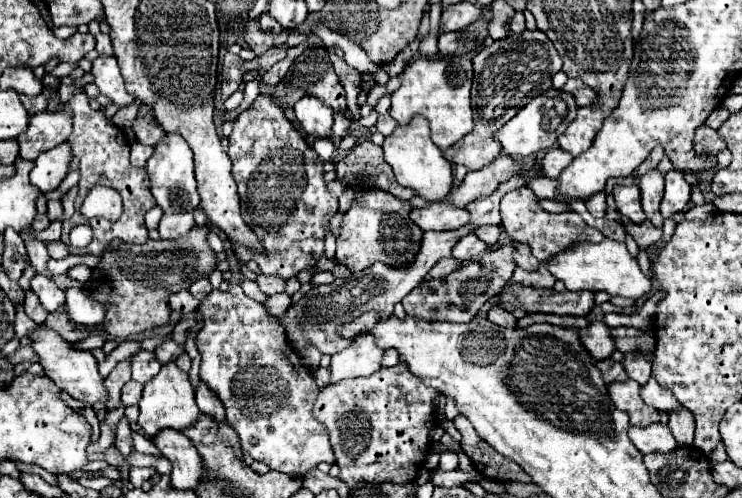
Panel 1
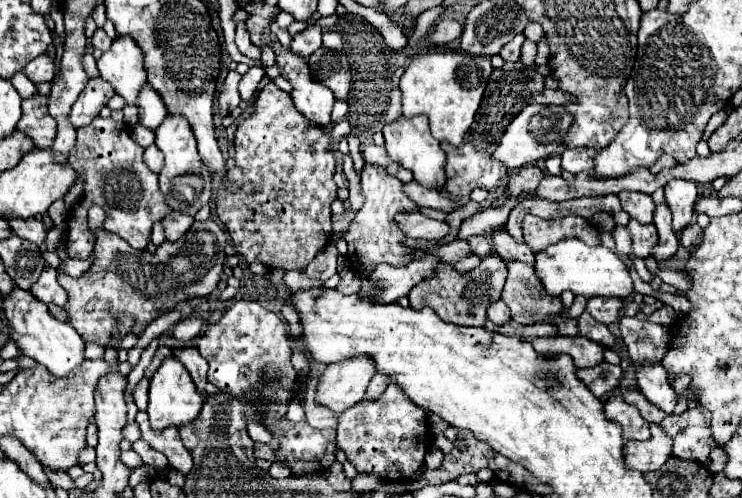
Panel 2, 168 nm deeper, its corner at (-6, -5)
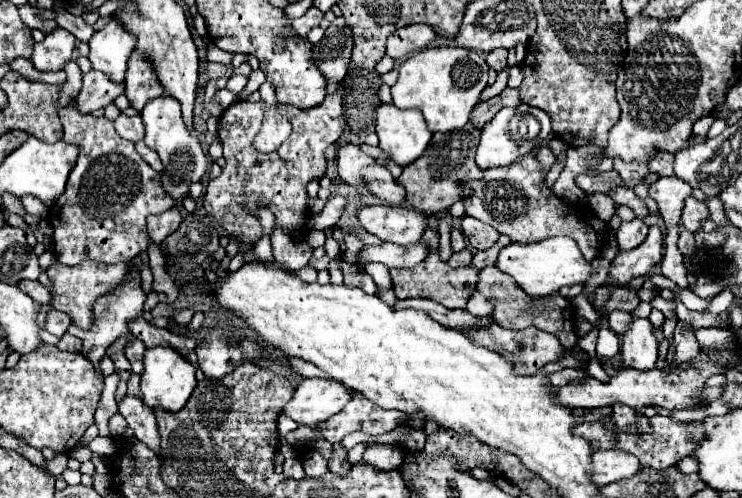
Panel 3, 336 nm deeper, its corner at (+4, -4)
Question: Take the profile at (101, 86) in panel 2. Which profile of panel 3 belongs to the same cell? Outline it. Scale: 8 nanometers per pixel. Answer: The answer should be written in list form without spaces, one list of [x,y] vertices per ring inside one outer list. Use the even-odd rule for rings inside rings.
[[[90,71],[84,75],[84,85],[74,105],[80,113],[92,113],[96,109],[106,107],[122,93],[124,93],[124,85],[114,85],[106,75],[98,71]]]

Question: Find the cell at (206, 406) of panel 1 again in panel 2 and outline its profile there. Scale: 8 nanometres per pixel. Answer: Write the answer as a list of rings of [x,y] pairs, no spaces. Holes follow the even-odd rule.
[[[190,344],[190,346],[184,346],[184,348],[172,348],[172,352],[174,352],[174,356],[186,366],[186,370],[190,372],[190,376],[192,376],[198,392],[202,392],[204,396],[208,396],[206,390],[204,390],[204,386],[206,386],[206,382],[208,382],[208,380],[206,380],[208,362],[200,356],[198,348]]]

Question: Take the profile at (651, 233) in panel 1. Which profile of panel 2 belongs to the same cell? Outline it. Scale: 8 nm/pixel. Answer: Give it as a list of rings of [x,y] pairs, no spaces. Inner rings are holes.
[[[630,220],[626,228],[628,228],[630,238],[632,238],[634,256],[636,256],[636,258],[646,258],[646,256],[650,256],[652,248],[654,248],[656,242],[658,242],[656,226],[654,226],[654,224],[640,224],[640,222],[636,222],[636,220]]]

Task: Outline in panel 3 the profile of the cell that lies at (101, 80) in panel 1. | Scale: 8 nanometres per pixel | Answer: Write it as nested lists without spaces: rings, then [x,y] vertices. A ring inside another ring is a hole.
[[[114,19],[102,29],[96,31],[90,39],[90,63],[94,71],[108,75],[114,83],[122,83],[130,55],[134,51],[134,37],[126,33]]]

